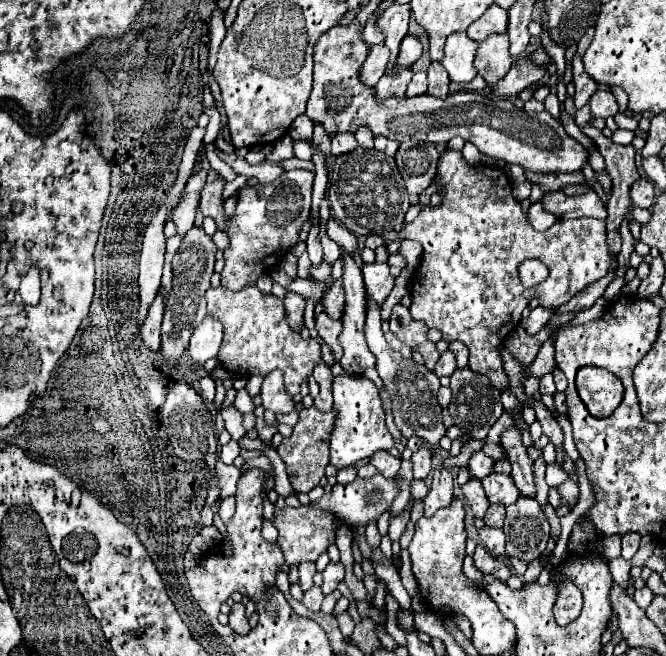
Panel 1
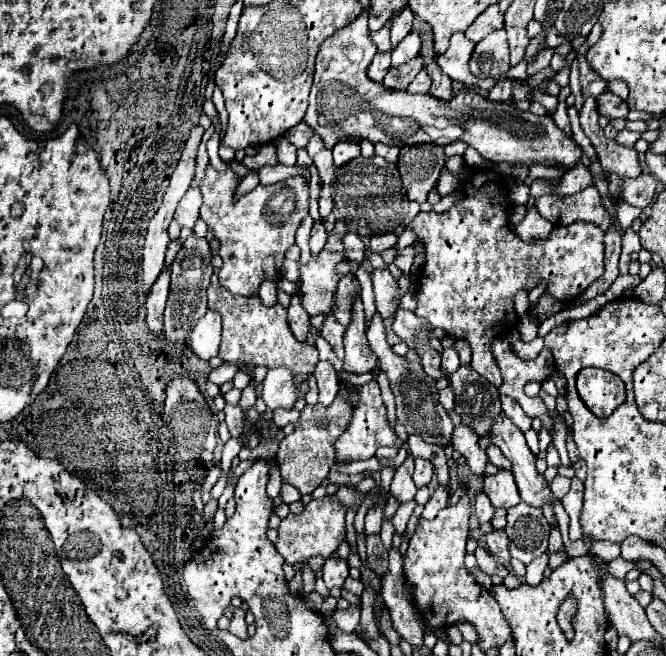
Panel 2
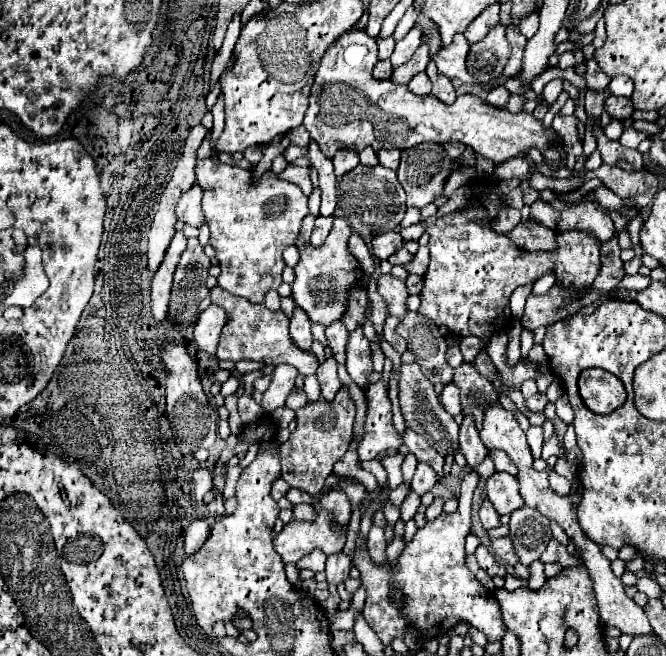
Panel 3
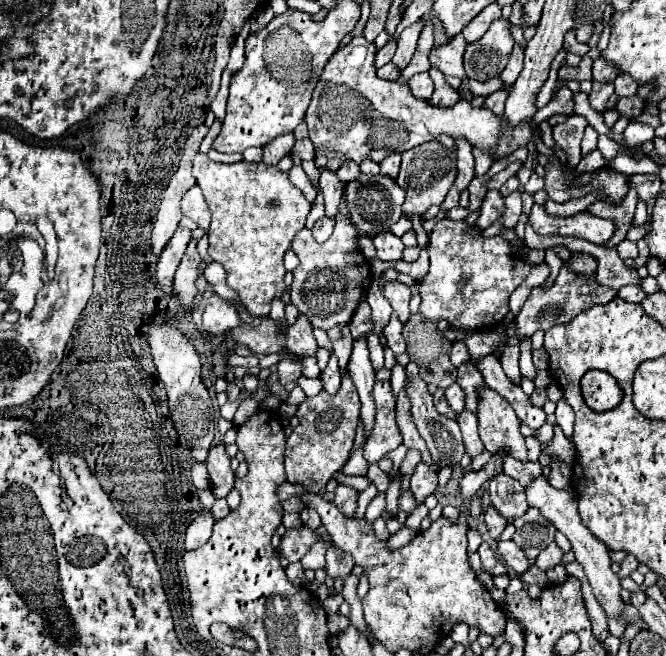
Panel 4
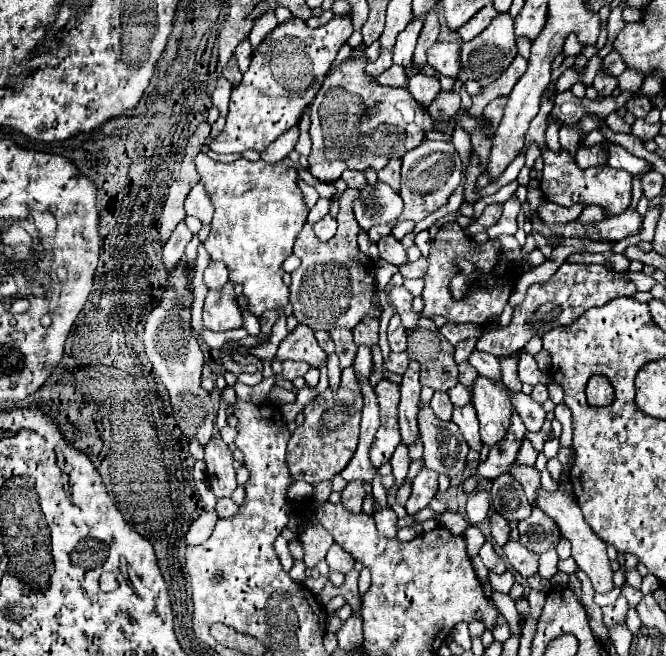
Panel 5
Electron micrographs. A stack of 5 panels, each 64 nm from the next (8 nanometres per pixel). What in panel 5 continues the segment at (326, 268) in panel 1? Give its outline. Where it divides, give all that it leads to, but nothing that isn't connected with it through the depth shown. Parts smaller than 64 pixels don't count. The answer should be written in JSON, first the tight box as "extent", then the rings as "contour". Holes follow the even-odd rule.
{"extent":[290,189,380,330],"contour":[[[346,189],[339,199],[339,212],[336,216],[338,228],[332,240],[320,242],[310,224],[304,224],[302,232],[294,242],[294,254],[302,264],[292,272],[290,284],[290,304],[294,316],[300,324],[310,326],[312,330],[326,330],[344,326],[354,328],[366,314],[378,318],[380,312],[374,308],[374,270],[376,264],[358,250],[356,236],[360,232],[358,222],[352,214],[352,202],[356,200],[356,189]]]}

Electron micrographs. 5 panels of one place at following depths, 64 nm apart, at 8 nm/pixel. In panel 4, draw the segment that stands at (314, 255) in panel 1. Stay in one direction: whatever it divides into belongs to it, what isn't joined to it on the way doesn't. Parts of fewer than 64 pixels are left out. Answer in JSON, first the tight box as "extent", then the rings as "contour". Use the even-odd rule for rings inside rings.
{"extent":[312,218,334,242],"contour":[[[320,218],[320,220],[314,224],[314,228],[312,228],[314,240],[316,240],[316,242],[324,242],[326,238],[330,238],[332,228],[334,228],[334,218]]]}

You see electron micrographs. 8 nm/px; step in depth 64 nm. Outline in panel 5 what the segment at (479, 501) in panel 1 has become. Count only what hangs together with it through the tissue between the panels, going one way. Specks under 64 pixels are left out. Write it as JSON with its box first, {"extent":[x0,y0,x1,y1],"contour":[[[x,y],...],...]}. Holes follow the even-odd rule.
{"extent":[490,512,510,546],"contour":[[[494,512],[494,514],[490,516],[490,532],[492,532],[492,538],[496,540],[498,546],[502,546],[502,544],[508,542],[510,526],[508,526],[508,522],[506,522],[498,512]]]}

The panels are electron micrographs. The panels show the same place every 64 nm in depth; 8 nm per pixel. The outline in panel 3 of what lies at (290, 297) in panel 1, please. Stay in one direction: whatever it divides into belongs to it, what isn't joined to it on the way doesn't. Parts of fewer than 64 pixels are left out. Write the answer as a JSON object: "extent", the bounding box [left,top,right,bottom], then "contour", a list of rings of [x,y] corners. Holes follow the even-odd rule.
{"extent":[290,308,312,350],"contour":[[[294,308],[294,314],[290,318],[290,336],[298,348],[310,350],[310,346],[312,346],[310,320],[308,320],[308,316],[304,316],[302,308]]]}

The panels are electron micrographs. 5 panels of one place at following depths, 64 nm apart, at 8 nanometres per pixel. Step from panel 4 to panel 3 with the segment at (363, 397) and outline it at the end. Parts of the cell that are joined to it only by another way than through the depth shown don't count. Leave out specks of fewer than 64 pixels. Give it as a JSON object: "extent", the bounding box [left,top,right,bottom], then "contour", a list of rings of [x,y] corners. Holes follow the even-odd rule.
{"extent":[346,328,372,388],"contour":[[[356,328],[354,332],[348,334],[346,370],[360,388],[368,386],[368,376],[372,374],[372,350],[370,342],[362,334],[362,328]]]}

